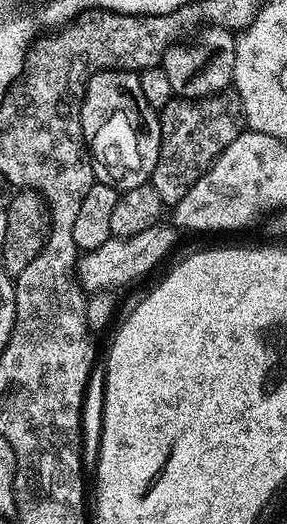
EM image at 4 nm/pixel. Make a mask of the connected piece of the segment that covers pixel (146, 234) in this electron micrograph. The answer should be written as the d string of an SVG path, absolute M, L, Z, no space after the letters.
M158 223L147 227L147 231L139 231L139 235L110 237L107 243L103 243L103 247L95 247L84 254L79 265L80 288L89 295L102 291L118 291L117 289L123 288L124 285L147 276L172 251L177 236L178 230L172 224Z

